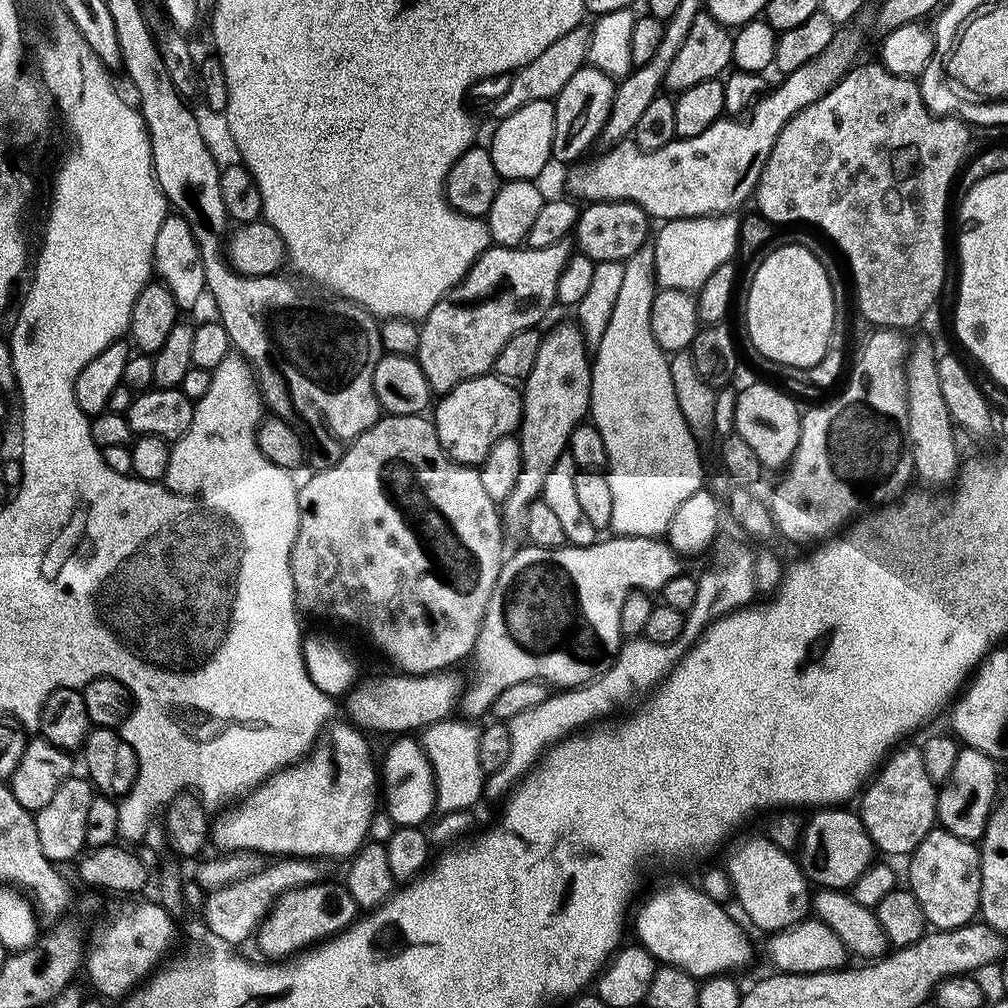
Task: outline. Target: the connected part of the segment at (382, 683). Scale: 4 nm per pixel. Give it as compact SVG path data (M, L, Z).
M445 670L432 672L429 676L395 674L396 676L384 676L378 680L362 680L347 693L347 719L357 728L369 733L412 734L416 732L415 728L427 729L439 720L449 719L457 711L462 695L462 680L460 684L454 673L455 671Z

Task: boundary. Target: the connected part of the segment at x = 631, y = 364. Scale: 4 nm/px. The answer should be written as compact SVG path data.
M646 243L623 261L624 277L619 295L590 367L589 417L607 452L606 475L612 490L611 529L621 536L661 537L665 535L678 506L703 487L706 473L698 456L695 434L680 412L671 376L669 357L654 341L650 311L658 291L653 243Z

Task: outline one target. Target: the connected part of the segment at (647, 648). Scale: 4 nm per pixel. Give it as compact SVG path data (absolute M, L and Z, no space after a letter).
M645 636L631 637L621 645L616 661L602 675L578 688L551 693L540 704L512 717L507 721L510 734L508 760L497 772L485 777L483 797L486 800L502 800L539 763L541 756L553 744L581 729L578 727L589 725L595 716L604 716L627 704L635 705L641 698L647 697L684 657L685 649L680 647L679 643L650 642Z

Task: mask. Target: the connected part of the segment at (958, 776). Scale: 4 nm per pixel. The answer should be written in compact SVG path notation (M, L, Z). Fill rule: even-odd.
M961 747L958 758L954 761L954 771L938 788L936 818L939 827L963 840L983 840L988 820L998 804L996 791L1000 788L1000 776L996 773L996 768L997 761L982 754L982 750Z

